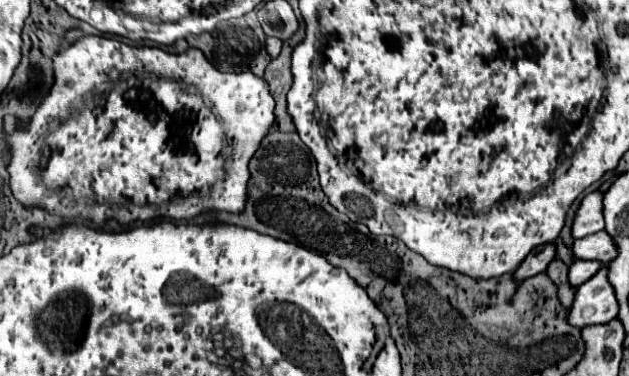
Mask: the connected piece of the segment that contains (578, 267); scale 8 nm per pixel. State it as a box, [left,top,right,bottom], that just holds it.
[569,259,601,287]

